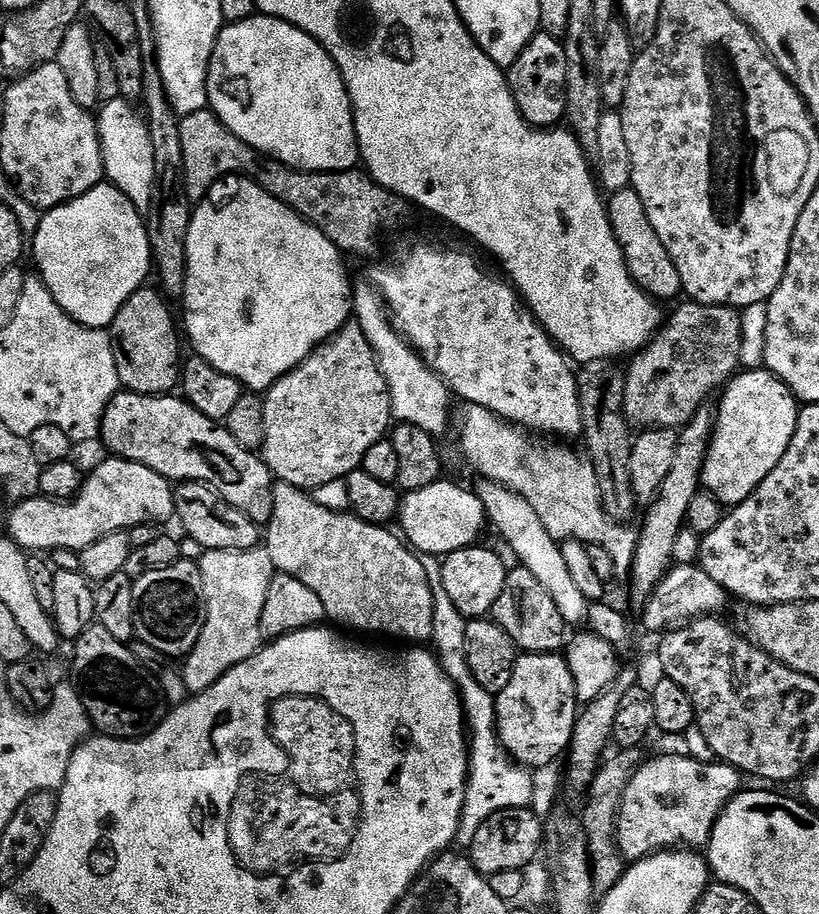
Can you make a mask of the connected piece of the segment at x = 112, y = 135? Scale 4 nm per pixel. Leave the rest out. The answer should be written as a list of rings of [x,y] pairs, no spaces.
[[[117,98],[107,101],[99,109],[100,145],[104,155],[105,177],[118,190],[126,193],[132,205],[141,214],[146,214],[152,205],[152,191],[155,190],[158,183],[156,159],[154,158],[154,146],[150,142],[147,119],[132,108],[135,107],[129,101]]]

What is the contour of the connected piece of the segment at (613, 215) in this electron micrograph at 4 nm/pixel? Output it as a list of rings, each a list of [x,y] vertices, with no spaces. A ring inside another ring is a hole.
[[[631,186],[611,193],[607,197],[606,207],[608,221],[614,230],[617,242],[624,255],[624,261],[628,267],[628,273],[636,281],[642,291],[648,293],[653,300],[665,302],[675,301],[681,295],[680,279],[678,278],[678,266],[674,266],[674,258],[670,258],[666,246],[662,246],[658,234],[654,234],[654,226],[650,226],[650,218],[646,218],[646,206],[642,206],[642,198]]]

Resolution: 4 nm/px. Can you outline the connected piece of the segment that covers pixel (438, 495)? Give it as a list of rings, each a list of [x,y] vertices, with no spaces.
[[[447,478],[436,480],[422,490],[407,493],[401,499],[398,513],[403,539],[417,553],[437,558],[449,556],[454,550],[473,547],[484,532],[484,524],[486,528],[488,523],[488,515],[484,513],[479,495],[473,489],[471,492],[460,484],[451,484]]]

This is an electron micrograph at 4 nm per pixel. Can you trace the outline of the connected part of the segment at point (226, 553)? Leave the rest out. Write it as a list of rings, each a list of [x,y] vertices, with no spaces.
[[[267,547],[250,550],[208,550],[198,561],[204,591],[204,625],[192,651],[183,657],[184,684],[189,693],[204,692],[234,666],[246,662],[262,647],[260,623],[266,590],[274,575]]]

